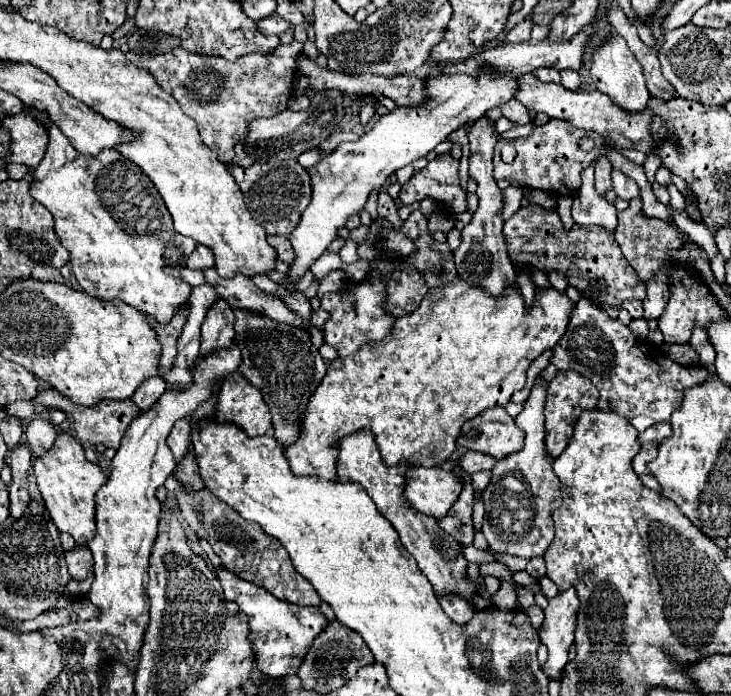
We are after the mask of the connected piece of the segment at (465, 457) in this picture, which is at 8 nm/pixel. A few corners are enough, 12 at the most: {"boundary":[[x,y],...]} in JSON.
{"boundary":[[466,452],[458,466],[466,474],[490,470],[496,460],[480,452]]}

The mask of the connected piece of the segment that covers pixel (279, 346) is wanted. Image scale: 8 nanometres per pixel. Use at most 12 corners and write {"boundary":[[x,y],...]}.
{"boundary":[[234,308],[240,374],[290,446],[324,378],[306,330]]}

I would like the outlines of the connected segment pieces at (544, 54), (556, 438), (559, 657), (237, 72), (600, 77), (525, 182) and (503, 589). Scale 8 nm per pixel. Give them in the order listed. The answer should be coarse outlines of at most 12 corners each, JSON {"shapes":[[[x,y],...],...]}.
{"shapes":[[[588,24],[570,40],[528,40],[446,64],[446,74],[492,68],[524,76],[536,68],[580,70]],[[560,370],[544,408],[546,450],[564,452],[582,410],[598,390],[578,372]],[[570,588],[548,602],[540,642],[542,666],[560,678],[574,644],[580,600]],[[303,43],[230,62],[174,48],[140,68],[230,166],[288,108]],[[616,32],[590,76],[626,112],[646,110],[642,68]],[[548,120],[512,140],[512,164],[494,152],[494,178],[574,196],[582,170],[600,156],[586,130]],[[500,580],[492,596],[498,608],[514,608],[516,588],[512,582]]]}

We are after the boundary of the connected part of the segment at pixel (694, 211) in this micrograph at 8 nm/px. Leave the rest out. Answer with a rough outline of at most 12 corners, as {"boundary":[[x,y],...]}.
{"boundary":[[684,194],[688,218],[700,222],[700,210],[692,194]]}

